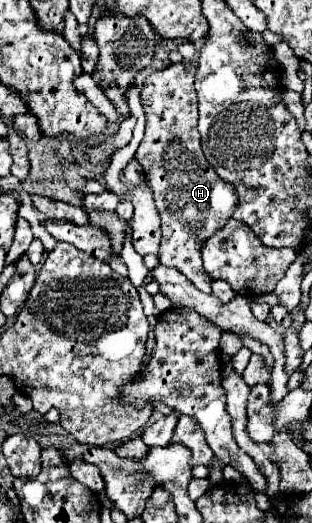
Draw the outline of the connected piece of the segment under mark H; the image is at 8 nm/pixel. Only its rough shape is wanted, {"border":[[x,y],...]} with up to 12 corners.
{"border":[[193,64],[147,76],[135,152],[161,264],[211,294],[201,248],[239,198],[203,156]]}

